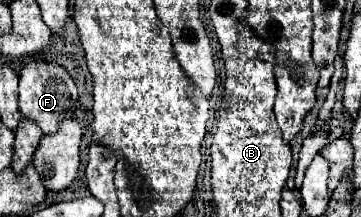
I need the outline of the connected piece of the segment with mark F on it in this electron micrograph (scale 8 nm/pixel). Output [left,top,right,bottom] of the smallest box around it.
[19,60,79,136]

